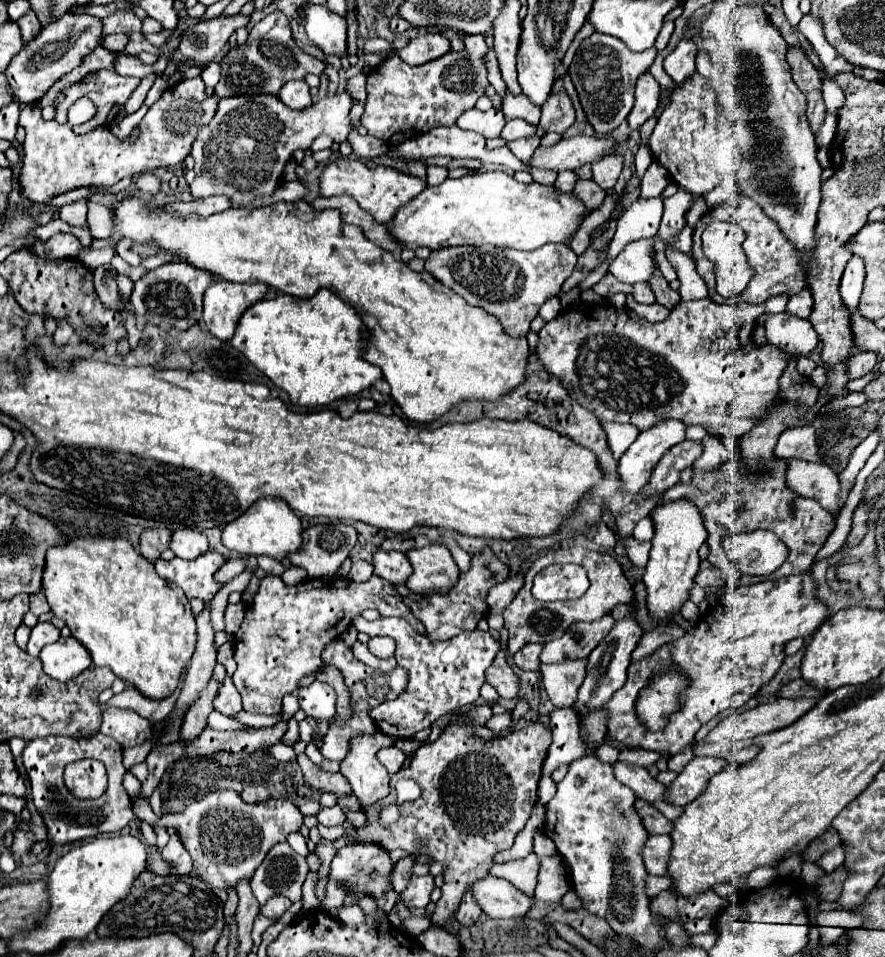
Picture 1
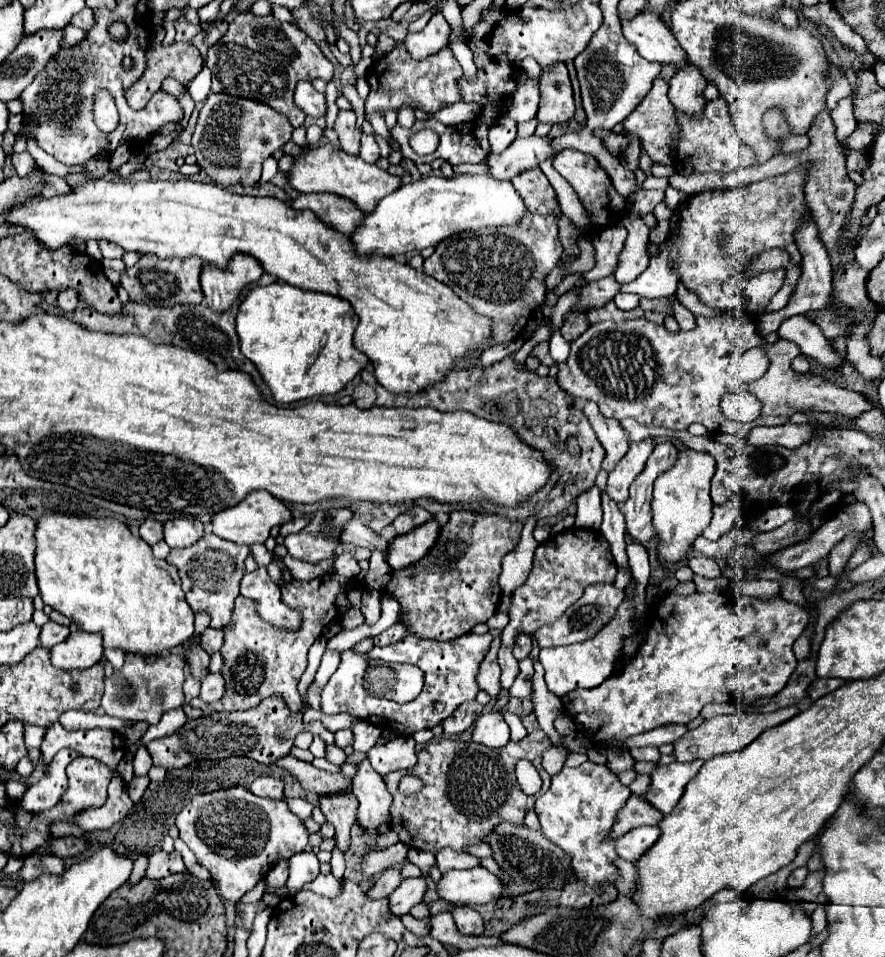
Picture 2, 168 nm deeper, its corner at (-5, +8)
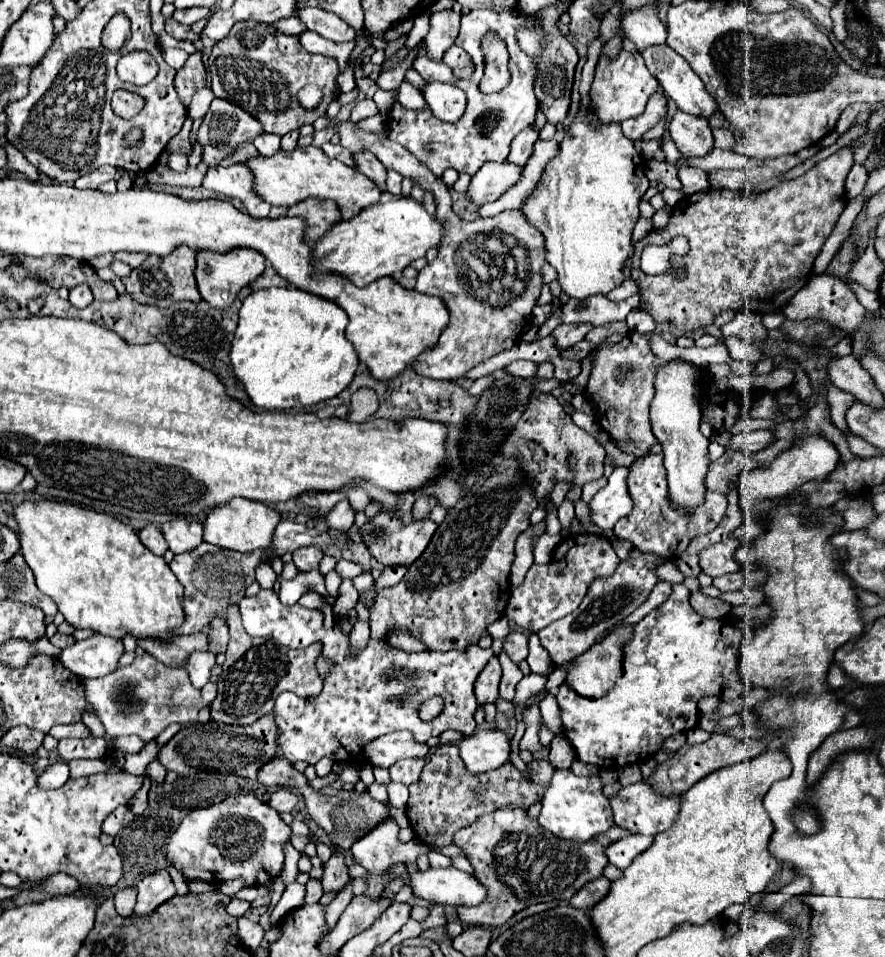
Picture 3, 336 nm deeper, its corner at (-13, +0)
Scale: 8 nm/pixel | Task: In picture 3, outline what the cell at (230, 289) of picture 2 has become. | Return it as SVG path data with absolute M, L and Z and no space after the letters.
M230 250L228 254L200 254L196 256L196 282L202 298L218 310L226 310L232 306L236 294L248 286L252 280L256 280L266 268L264 256L256 250Z

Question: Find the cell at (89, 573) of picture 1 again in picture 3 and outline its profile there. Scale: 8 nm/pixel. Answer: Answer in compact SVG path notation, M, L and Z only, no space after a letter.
M24 502L16 508L16 520L20 524L20 548L22 548L22 554L28 562L28 566L32 568L34 572L34 578L36 578L36 586L40 592L44 592L46 596L50 596L56 606L58 606L58 612L64 614L66 622L74 628L88 628L96 634L104 634L104 636L112 636L112 638L118 638L122 640L124 636L134 636L136 640L138 638L154 638L154 640L162 640L162 642L172 642L174 640L174 634L172 630L180 628L184 624L184 608L182 608L182 602L184 602L184 590L178 582L178 578L172 574L170 566L166 564L166 560L162 556L156 556L152 554L138 538L138 534L134 532L134 528L130 524L124 524L108 514L102 514L102 512L96 512L92 508L82 508L82 506L76 506L76 504L66 504L66 502Z

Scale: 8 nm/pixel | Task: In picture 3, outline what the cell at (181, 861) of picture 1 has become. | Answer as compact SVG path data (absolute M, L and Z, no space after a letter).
M156 870L138 882L138 902L134 912L150 914L152 910L156 910L156 906L166 902L174 894L176 894L176 888L170 874L166 870Z

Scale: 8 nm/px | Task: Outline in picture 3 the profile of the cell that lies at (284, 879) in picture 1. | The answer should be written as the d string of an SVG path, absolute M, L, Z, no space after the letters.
M232 898L230 906L226 906L226 911L230 916L234 916L234 918L244 916L248 910L250 910L250 902L246 902L246 900L238 900L238 898Z

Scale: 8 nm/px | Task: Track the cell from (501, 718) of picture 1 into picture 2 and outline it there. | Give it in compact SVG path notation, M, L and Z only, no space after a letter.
M484 712L472 726L472 742L476 744L500 748L508 744L508 738L510 730L500 712L488 712L488 714Z

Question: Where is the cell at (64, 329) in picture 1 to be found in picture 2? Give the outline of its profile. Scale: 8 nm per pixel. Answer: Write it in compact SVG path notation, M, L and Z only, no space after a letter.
M62 290L58 294L58 306L62 310L74 310L78 306L78 294L76 294L76 290Z

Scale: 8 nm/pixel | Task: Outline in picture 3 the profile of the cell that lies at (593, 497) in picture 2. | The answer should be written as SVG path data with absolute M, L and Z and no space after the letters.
M600 478L600 480L590 482L588 486L584 486L584 488L582 488L582 500L584 500L586 504L590 504L592 496L594 496L594 494L596 494L600 488L604 488L604 484L606 484L606 478Z

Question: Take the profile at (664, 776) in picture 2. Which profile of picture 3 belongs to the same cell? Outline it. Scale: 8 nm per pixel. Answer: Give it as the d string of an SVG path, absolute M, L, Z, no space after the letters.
M646 780L626 786L622 788L612 800L612 812L614 812L614 822L622 828L628 828L630 832L636 834L650 834L656 836L664 830L668 830L680 814L680 802L682 802L682 794L672 794L672 796L664 796L662 792L656 792L656 788L652 784L648 784Z

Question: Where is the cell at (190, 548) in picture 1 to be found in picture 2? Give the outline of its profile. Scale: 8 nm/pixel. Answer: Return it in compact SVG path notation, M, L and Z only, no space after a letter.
M178 516L164 522L164 542L170 548L186 548L204 536L204 524L198 518Z

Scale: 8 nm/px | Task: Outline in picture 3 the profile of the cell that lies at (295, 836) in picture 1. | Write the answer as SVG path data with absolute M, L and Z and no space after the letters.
M294 882L294 884L286 886L280 902L278 902L278 904L272 908L272 912L270 912L270 922L272 922L272 926L278 926L278 924L284 920L284 916L288 916L294 908L302 906L302 904L304 904L304 896L306 896L306 886L304 886L304 884Z

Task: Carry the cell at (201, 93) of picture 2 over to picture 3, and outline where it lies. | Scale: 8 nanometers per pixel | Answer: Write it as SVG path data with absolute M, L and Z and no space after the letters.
M202 88L194 94L190 106L188 106L188 116L190 118L204 118L204 114L208 112L210 108L210 102L214 100L214 94L210 88Z

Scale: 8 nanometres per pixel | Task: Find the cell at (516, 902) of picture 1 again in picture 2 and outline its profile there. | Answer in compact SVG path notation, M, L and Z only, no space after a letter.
M486 868L446 870L436 882L438 896L450 904L488 904L496 902L504 890L498 876Z

